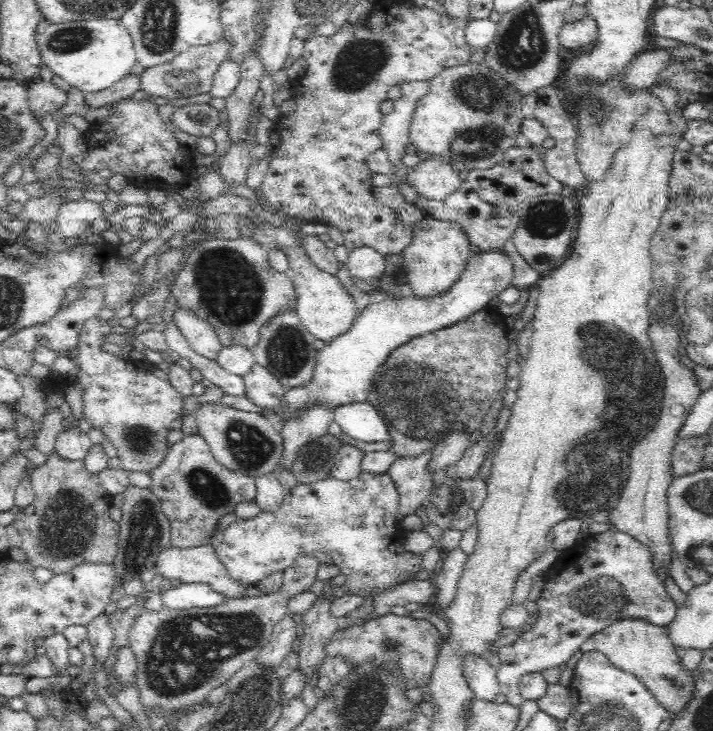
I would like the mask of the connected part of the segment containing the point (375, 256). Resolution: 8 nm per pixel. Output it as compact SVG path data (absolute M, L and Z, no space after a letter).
M369 246L356 248L349 251L346 266L351 276L370 282L378 280L384 274L384 257Z

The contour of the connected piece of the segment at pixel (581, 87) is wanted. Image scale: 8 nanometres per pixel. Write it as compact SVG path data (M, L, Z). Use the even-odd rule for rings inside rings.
M566 66L562 68L562 74L559 79L552 85L562 97L562 101L566 102L567 113L574 121L576 129L575 138L575 153L576 160L580 163L580 169L588 182L600 181L603 182L603 177L611 171L615 152L620 147L626 146L634 136L634 128L640 123L644 124L651 131L654 137L664 137L671 130L669 113L664 108L662 100L653 94L650 88L640 90L632 90L631 86L624 85L624 76L627 76L629 68L624 68L623 72L614 74L613 77L606 78L605 81L596 81L590 76L583 76L583 74L566 72Z

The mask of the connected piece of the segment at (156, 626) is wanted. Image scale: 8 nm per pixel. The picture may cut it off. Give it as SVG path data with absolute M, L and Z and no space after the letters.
M301 554L283 571L284 583L280 593L254 597L228 599L218 607L172 610L162 607L159 611L143 610L134 619L128 632L128 647L136 655L134 685L140 692L139 701L146 714L156 710L182 710L206 702L208 693L230 680L246 662L255 660L262 648L271 640L274 627L288 612L288 599L300 592L311 590L317 580L319 561L311 554Z

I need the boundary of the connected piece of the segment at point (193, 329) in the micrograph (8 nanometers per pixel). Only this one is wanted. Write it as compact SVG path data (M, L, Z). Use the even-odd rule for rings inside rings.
M175 304L172 306L174 308L173 321L188 341L189 346L192 347L192 350L200 356L214 361L216 354L222 348L222 343L219 341L214 327L192 313L181 311Z

